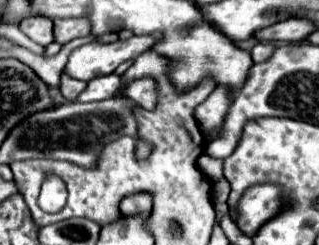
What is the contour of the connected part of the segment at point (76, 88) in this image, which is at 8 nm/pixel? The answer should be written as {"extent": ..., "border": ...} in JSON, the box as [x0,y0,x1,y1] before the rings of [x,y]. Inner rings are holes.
{"extent":[60,73,86,101],"border":[[[62,73],[62,81],[60,81],[60,89],[62,89],[62,95],[66,97],[66,101],[76,101],[76,97],[78,97],[78,93],[82,91],[86,87],[86,83],[82,83],[82,81],[74,81],[72,77],[66,77],[64,73]]]}

